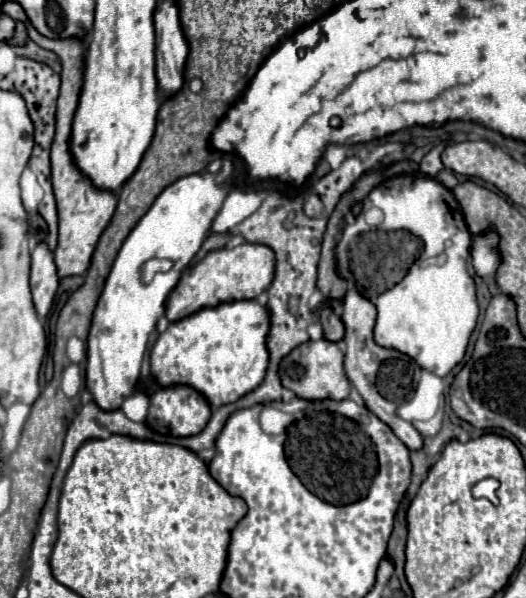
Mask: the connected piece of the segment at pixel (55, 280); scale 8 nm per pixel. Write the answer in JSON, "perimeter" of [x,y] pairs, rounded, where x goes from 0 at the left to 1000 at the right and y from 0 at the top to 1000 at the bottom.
{"perimeter":[[[74,406],[67,420],[59,423],[59,493],[63,493],[63,510],[74,527],[74,533],[86,533],[89,523],[97,520],[108,480],[112,480],[112,463],[105,453],[101,440],[101,423],[93,420],[89,406]]]}

